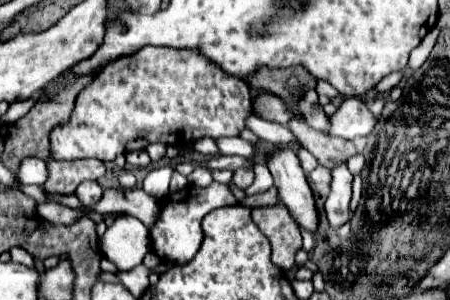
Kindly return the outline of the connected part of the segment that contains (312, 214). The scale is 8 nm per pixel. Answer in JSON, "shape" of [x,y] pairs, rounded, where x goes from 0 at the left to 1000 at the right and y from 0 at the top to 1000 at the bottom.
{"shape":[[[624,497],[593,537],[593,557],[611,597],[620,670],[633,677],[664,757],[700,777],[709,757],[709,703],[660,517],[647,497]]]}

